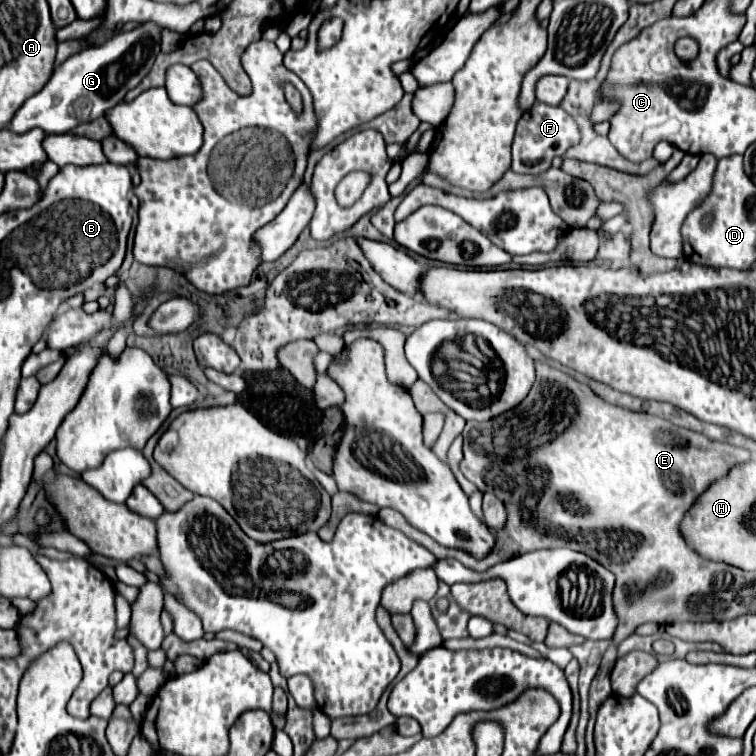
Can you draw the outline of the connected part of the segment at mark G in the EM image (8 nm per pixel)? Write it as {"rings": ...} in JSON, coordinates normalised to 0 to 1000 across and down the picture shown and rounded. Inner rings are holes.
{"rings":[[[185,30],[180,38],[151,46],[132,60],[108,65],[77,86],[53,123],[34,131],[34,136],[21,147],[13,160],[19,176],[32,176],[37,171],[58,171],[61,176],[90,176],[106,163],[124,160],[138,152],[138,147],[156,139],[164,126],[177,118],[190,99],[204,86],[212,67],[214,38],[209,30]]]}

